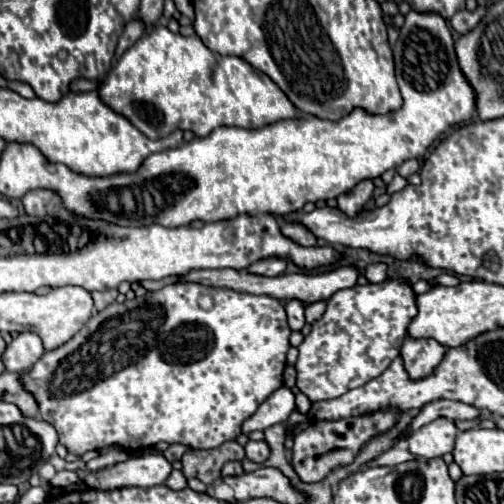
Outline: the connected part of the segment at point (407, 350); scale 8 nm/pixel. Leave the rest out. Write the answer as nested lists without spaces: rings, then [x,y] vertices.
[[[405,338],[401,356],[411,378],[425,378],[443,360],[445,348],[433,338]]]

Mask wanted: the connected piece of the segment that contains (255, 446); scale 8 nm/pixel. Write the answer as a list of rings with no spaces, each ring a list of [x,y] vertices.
[[[249,440],[247,446],[245,446],[245,456],[251,462],[259,462],[261,464],[261,462],[267,460],[267,454],[269,454],[267,442],[253,442],[253,440]]]

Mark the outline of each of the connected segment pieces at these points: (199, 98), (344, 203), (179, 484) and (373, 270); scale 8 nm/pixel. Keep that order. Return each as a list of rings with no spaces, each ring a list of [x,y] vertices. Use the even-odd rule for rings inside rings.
[[[165,26],[153,28],[125,50],[113,72],[115,78],[99,80],[101,102],[125,116],[151,140],[165,138],[173,130],[191,130],[197,136],[207,136],[217,126],[261,128],[297,116],[289,98],[263,72],[235,56],[227,56],[225,62],[199,36],[173,34]],[[217,58],[219,70],[215,70]]]
[[[361,182],[359,186],[355,186],[353,190],[341,194],[337,198],[337,206],[339,210],[351,210],[349,214],[357,214],[359,210],[363,210],[363,206],[367,204],[367,200],[373,194],[373,182]]]
[[[173,470],[171,476],[167,478],[165,486],[171,488],[171,490],[183,490],[187,486],[187,478],[185,478],[185,474],[181,470]]]
[[[379,262],[379,264],[369,264],[369,266],[365,268],[365,276],[367,276],[367,280],[373,282],[373,284],[383,282],[383,280],[385,280],[385,272],[387,272],[387,264],[383,264],[383,262]]]

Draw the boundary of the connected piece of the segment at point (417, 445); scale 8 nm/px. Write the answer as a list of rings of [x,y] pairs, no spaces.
[[[437,418],[409,436],[409,450],[421,458],[437,458],[453,452],[457,426],[449,418]]]

